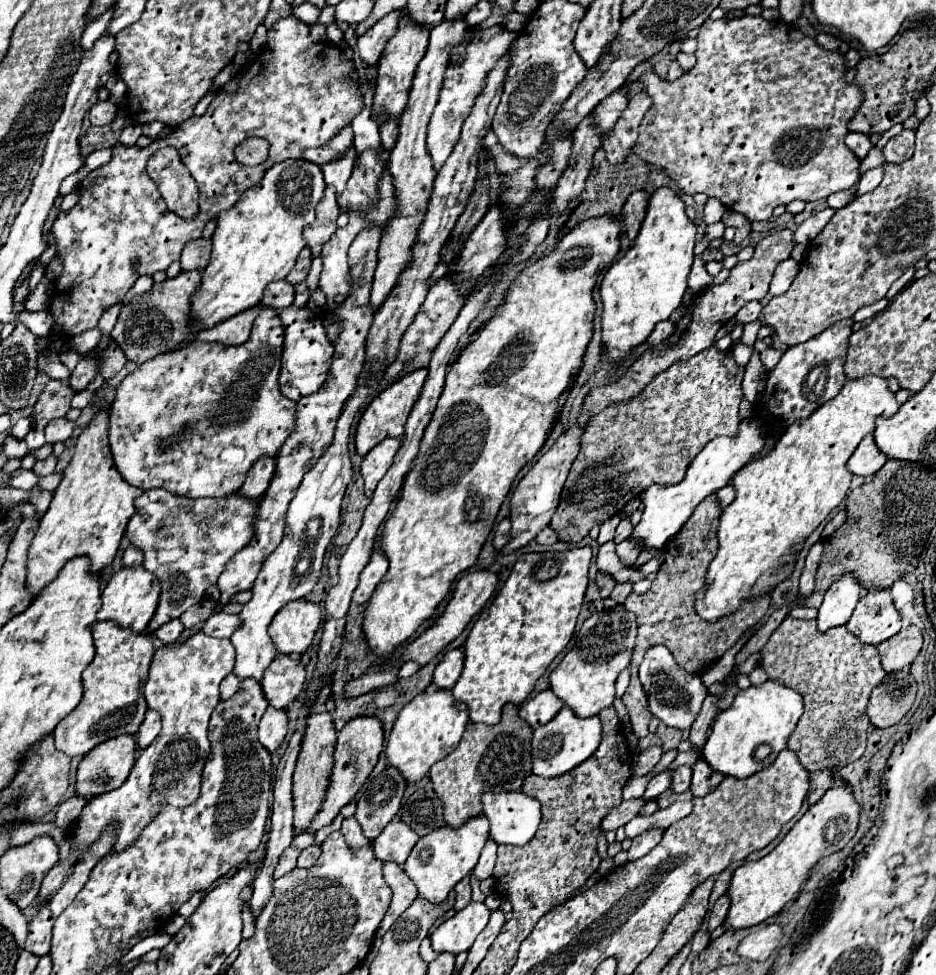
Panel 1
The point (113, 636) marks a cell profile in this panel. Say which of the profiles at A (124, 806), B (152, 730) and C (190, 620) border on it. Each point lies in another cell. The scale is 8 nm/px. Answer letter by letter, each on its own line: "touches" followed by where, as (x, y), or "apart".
A: touches (147, 680)
B: touches (141, 722)
C: apart

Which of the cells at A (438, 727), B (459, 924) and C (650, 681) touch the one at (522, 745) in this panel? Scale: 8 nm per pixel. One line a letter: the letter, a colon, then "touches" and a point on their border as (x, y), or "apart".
A: touches (452, 751)
B: apart
C: apart

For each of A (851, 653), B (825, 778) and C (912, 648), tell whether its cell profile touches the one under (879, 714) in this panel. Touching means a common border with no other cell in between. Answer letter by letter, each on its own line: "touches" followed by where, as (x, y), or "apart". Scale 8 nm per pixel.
A: touches (869, 698)
B: apart
C: touches (897, 670)

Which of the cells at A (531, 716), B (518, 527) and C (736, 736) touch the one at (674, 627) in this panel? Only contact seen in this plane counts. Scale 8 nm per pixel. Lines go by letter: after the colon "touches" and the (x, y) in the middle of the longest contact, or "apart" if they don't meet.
A: apart
B: apart
C: apart

